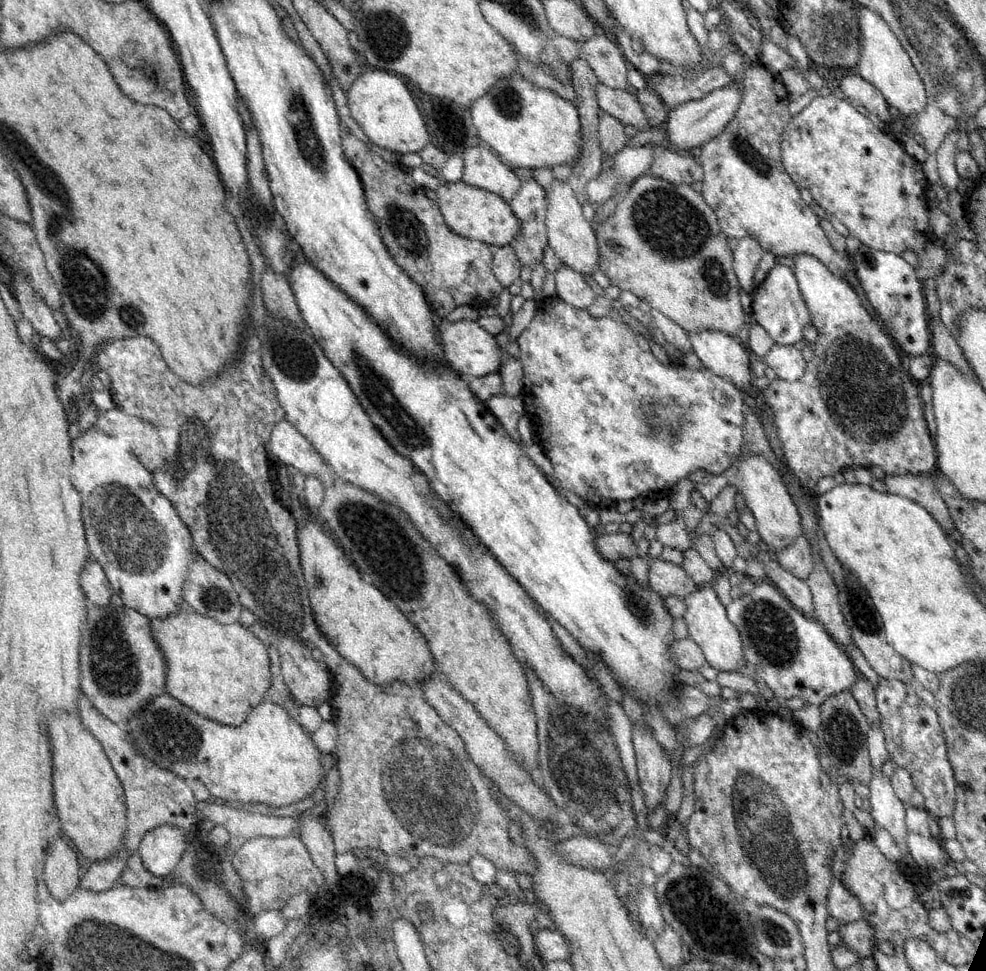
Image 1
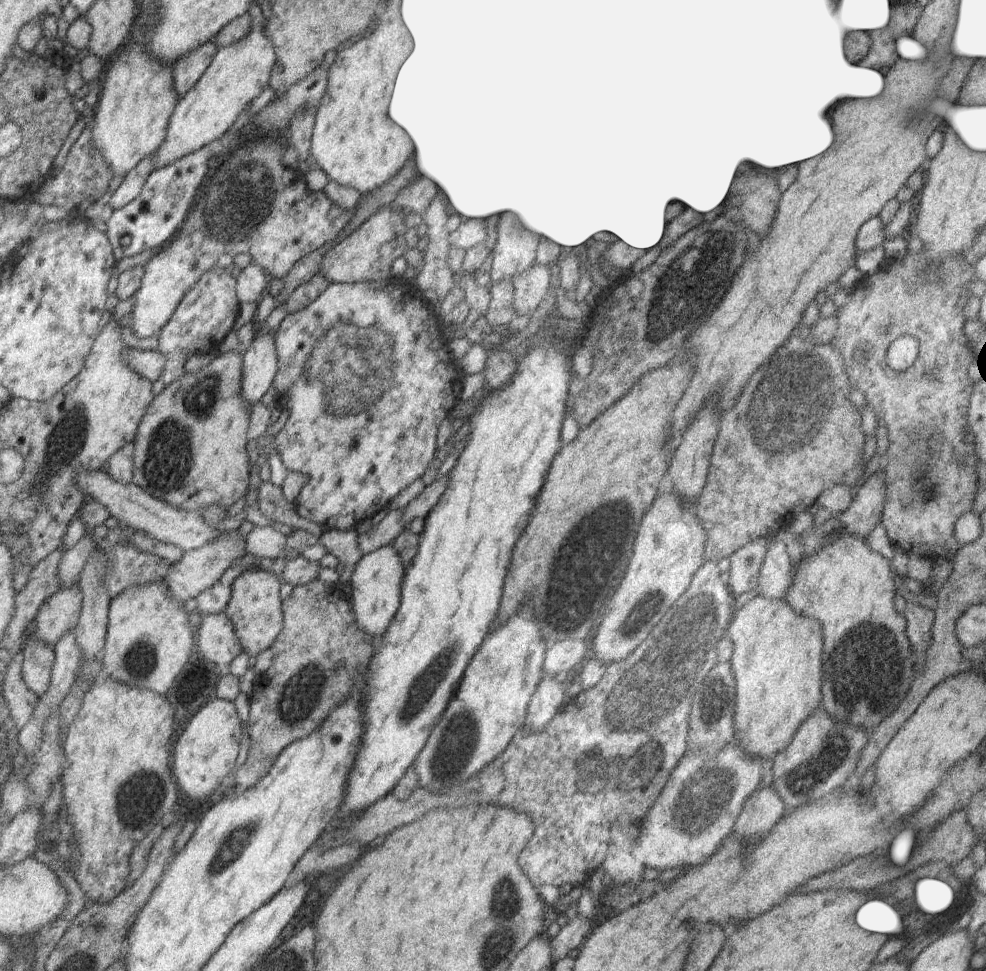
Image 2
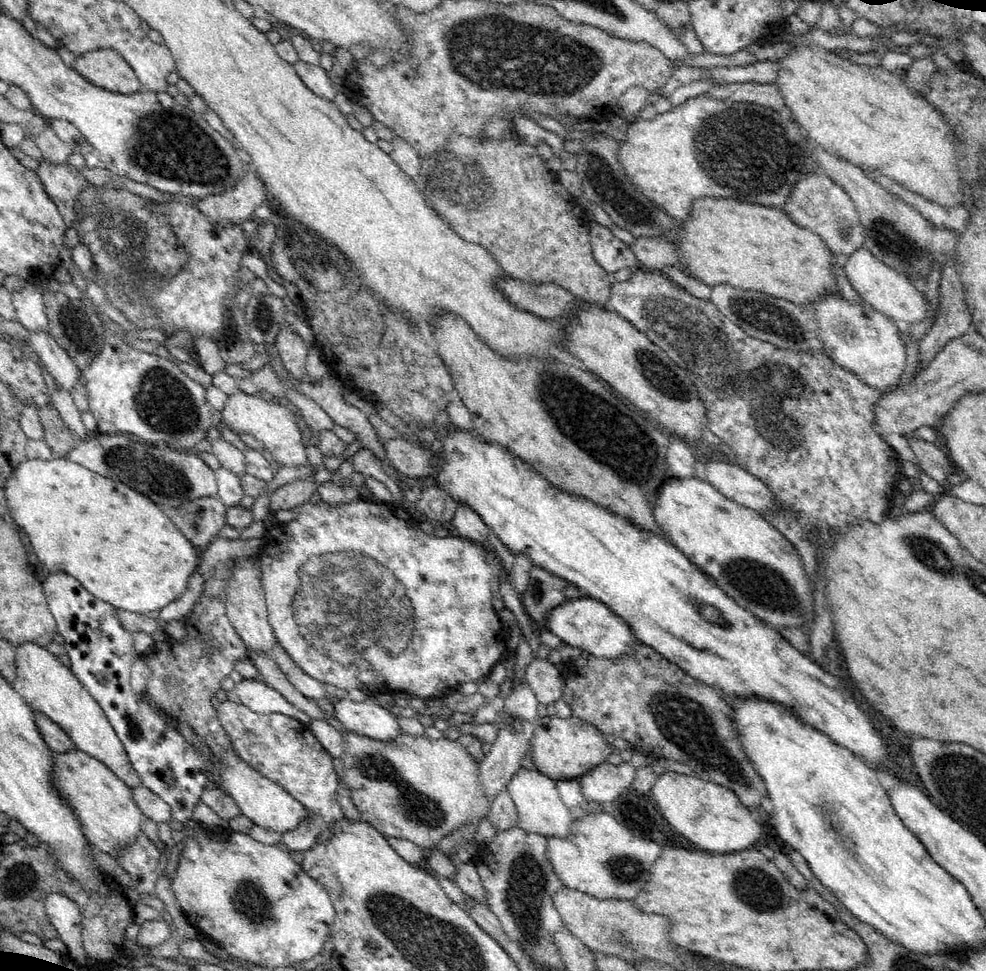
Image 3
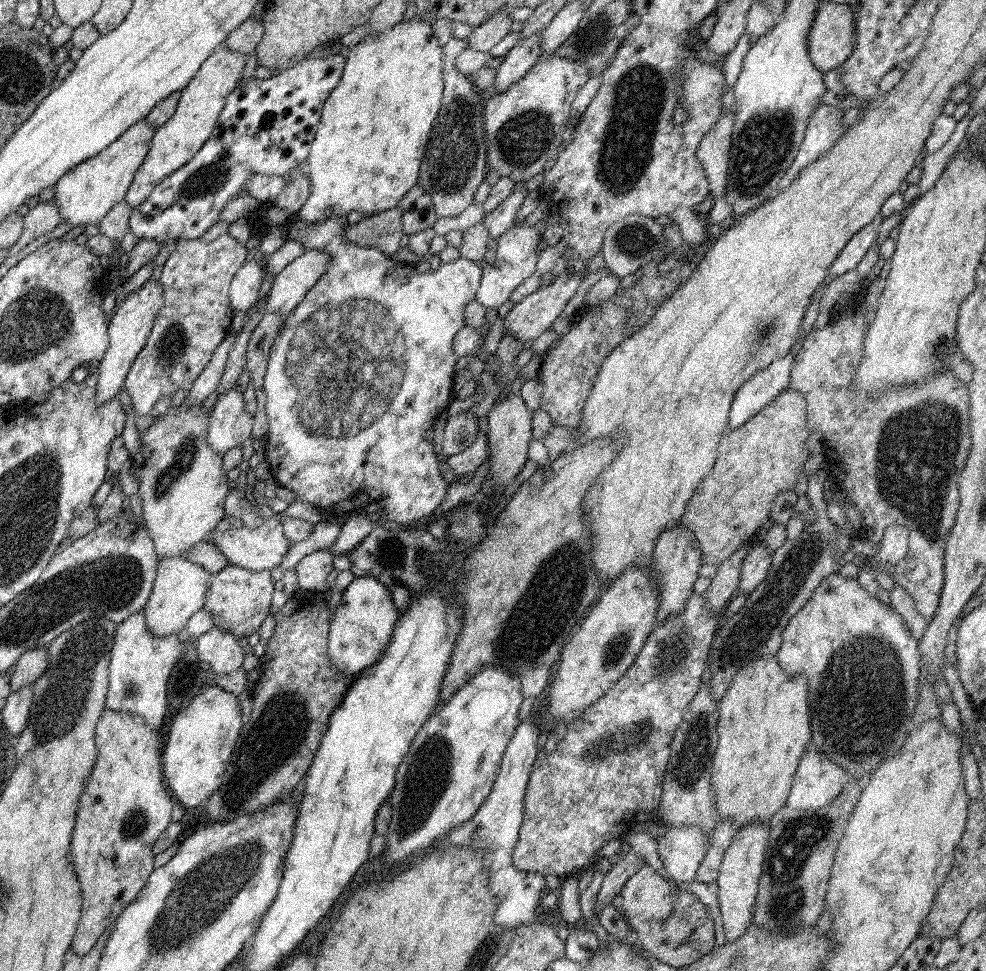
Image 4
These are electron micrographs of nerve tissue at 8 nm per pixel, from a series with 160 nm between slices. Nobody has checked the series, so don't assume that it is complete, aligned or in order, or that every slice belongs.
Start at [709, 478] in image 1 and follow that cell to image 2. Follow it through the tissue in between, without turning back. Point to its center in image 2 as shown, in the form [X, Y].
[369, 255]

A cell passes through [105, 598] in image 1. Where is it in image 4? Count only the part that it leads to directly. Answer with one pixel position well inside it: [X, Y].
[738, 880]

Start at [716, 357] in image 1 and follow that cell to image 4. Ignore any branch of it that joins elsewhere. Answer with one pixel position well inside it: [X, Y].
[231, 424]

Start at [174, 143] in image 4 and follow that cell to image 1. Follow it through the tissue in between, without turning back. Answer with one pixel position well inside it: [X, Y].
[969, 445]

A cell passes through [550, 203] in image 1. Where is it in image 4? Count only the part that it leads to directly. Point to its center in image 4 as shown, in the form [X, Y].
[180, 589]

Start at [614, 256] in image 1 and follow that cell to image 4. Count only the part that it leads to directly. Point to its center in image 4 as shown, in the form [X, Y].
[181, 479]

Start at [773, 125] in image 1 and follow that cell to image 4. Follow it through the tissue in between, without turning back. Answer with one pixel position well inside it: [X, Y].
[36, 469]

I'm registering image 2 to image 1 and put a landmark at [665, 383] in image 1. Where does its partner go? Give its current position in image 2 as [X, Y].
[323, 379]

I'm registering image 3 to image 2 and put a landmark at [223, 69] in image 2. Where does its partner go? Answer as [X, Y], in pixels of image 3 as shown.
[38, 683]

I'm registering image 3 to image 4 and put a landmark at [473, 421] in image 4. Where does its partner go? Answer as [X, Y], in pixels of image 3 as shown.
[426, 495]

